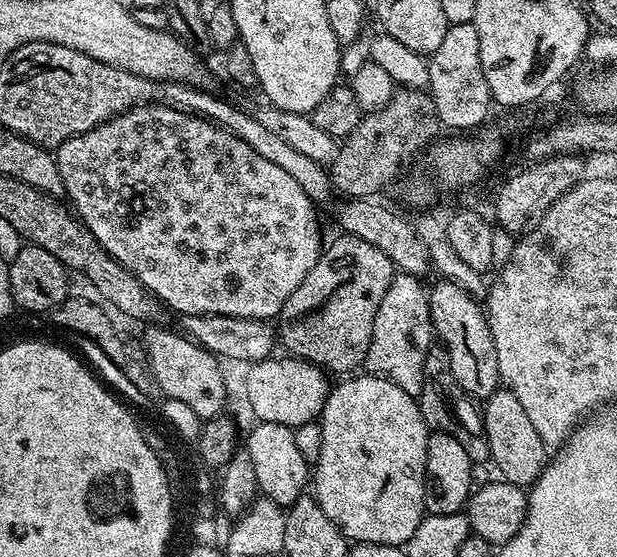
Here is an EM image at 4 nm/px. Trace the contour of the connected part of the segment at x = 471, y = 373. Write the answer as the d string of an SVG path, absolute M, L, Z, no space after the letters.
M442 278L434 287L428 288L431 321L440 346L451 357L449 374L454 384L458 383L478 401L489 399L502 386L499 361L495 357L495 341L491 337L487 311L467 289L447 278Z

